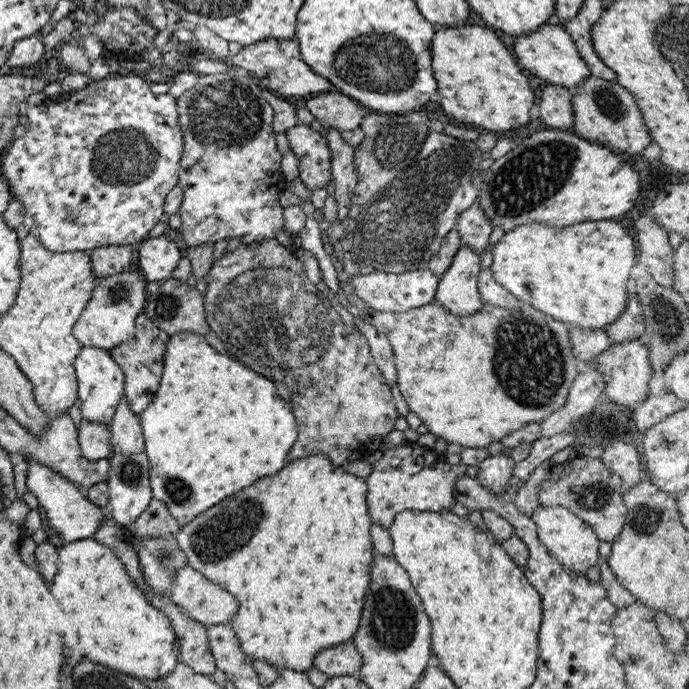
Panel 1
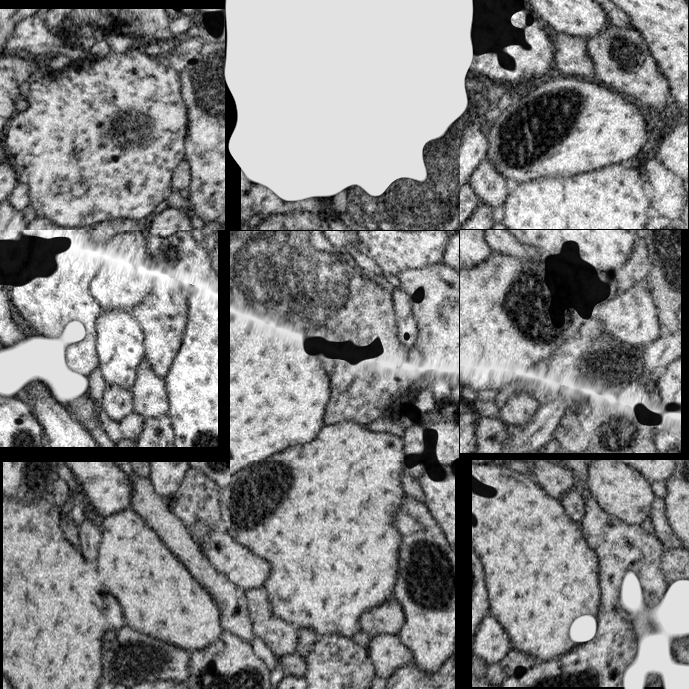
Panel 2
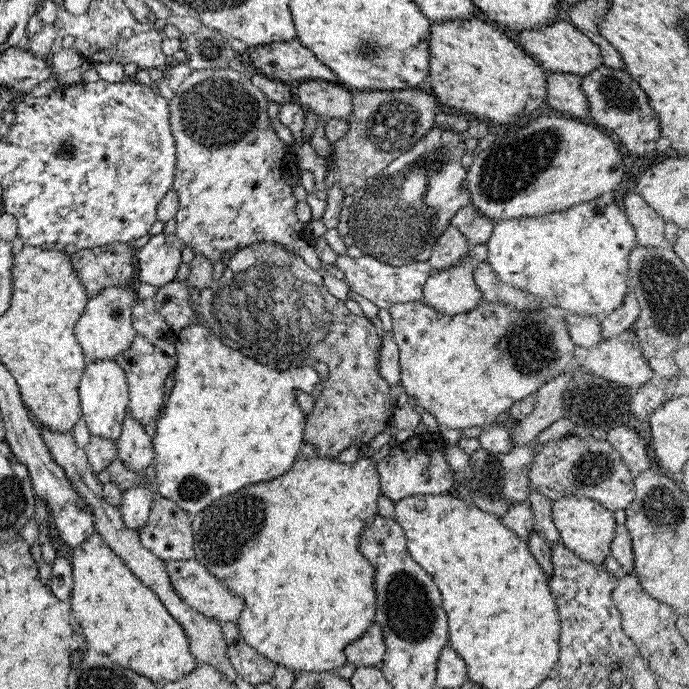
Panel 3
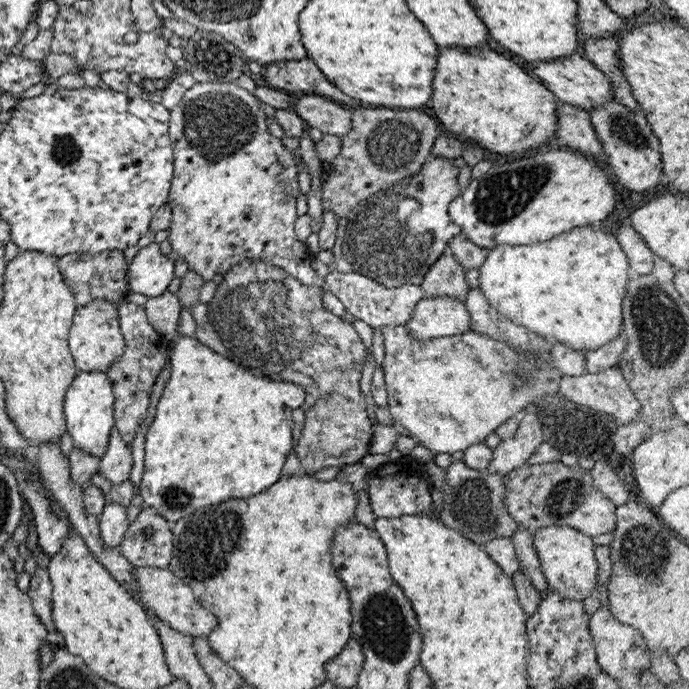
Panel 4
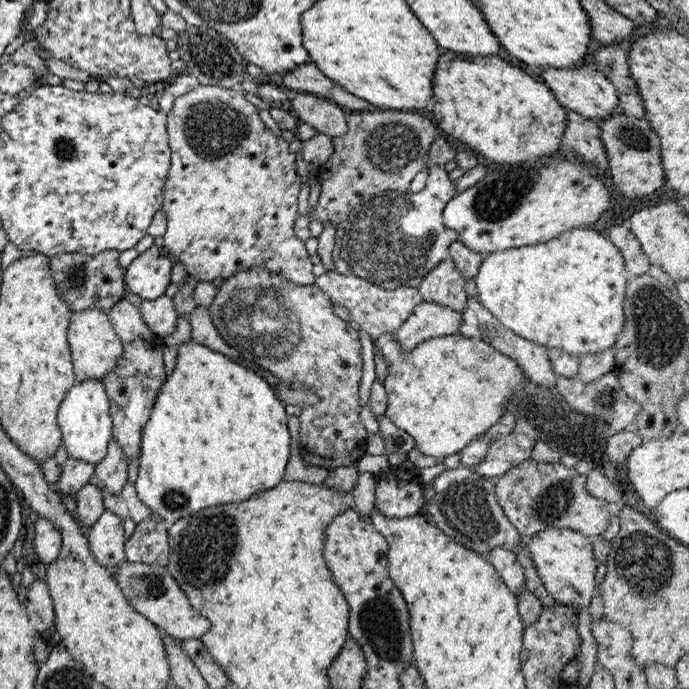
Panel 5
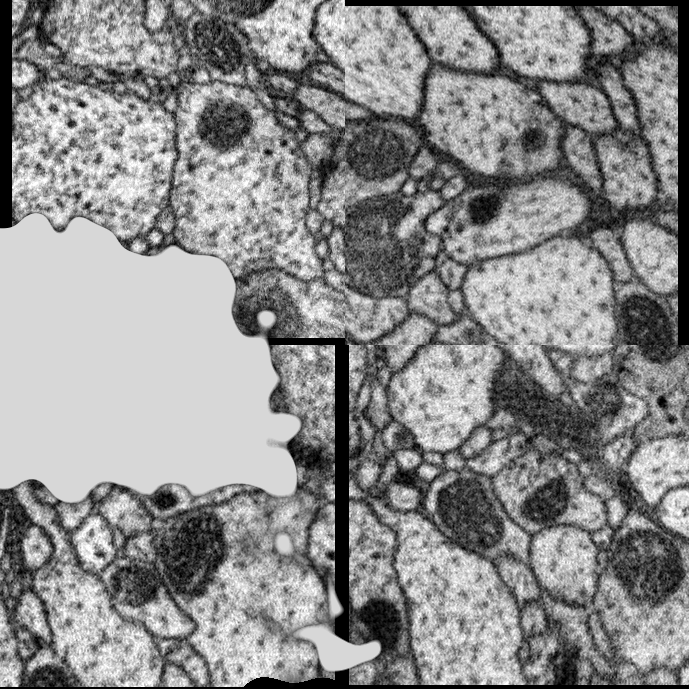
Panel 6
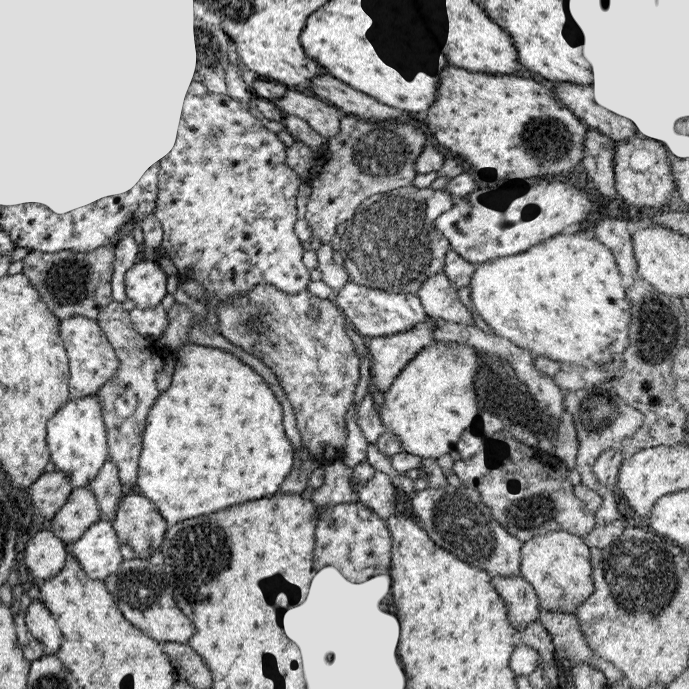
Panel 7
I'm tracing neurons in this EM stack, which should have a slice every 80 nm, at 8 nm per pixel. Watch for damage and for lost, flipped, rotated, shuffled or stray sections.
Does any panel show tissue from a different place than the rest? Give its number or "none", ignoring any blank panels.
none

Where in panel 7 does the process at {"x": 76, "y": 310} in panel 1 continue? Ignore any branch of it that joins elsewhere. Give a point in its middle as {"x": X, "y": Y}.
{"x": 18, "y": 370}

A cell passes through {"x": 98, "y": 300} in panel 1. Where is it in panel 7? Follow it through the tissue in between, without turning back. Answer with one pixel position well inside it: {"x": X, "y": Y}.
{"x": 92, "y": 363}

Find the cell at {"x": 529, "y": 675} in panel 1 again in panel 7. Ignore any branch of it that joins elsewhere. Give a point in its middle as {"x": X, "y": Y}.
{"x": 454, "y": 635}

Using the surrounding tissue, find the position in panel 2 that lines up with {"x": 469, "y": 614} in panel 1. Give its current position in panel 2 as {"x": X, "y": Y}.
{"x": 526, "y": 563}

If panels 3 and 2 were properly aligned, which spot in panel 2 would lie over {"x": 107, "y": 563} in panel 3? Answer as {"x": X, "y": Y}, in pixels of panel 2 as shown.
{"x": 134, "y": 536}

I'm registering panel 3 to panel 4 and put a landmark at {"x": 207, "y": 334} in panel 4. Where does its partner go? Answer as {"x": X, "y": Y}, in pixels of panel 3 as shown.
{"x": 214, "y": 325}

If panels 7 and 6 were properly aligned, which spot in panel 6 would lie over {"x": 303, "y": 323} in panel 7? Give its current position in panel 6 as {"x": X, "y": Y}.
{"x": 314, "y": 316}

